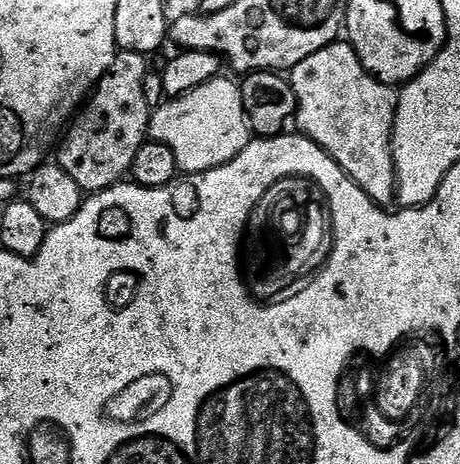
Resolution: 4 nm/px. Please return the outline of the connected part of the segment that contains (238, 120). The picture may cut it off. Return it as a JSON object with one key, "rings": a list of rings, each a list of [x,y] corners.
{"rings":[[[215,77],[188,94],[164,101],[164,106],[154,107],[150,137],[171,149],[184,175],[204,174],[229,164],[253,140],[240,83],[230,82],[225,77]]]}

